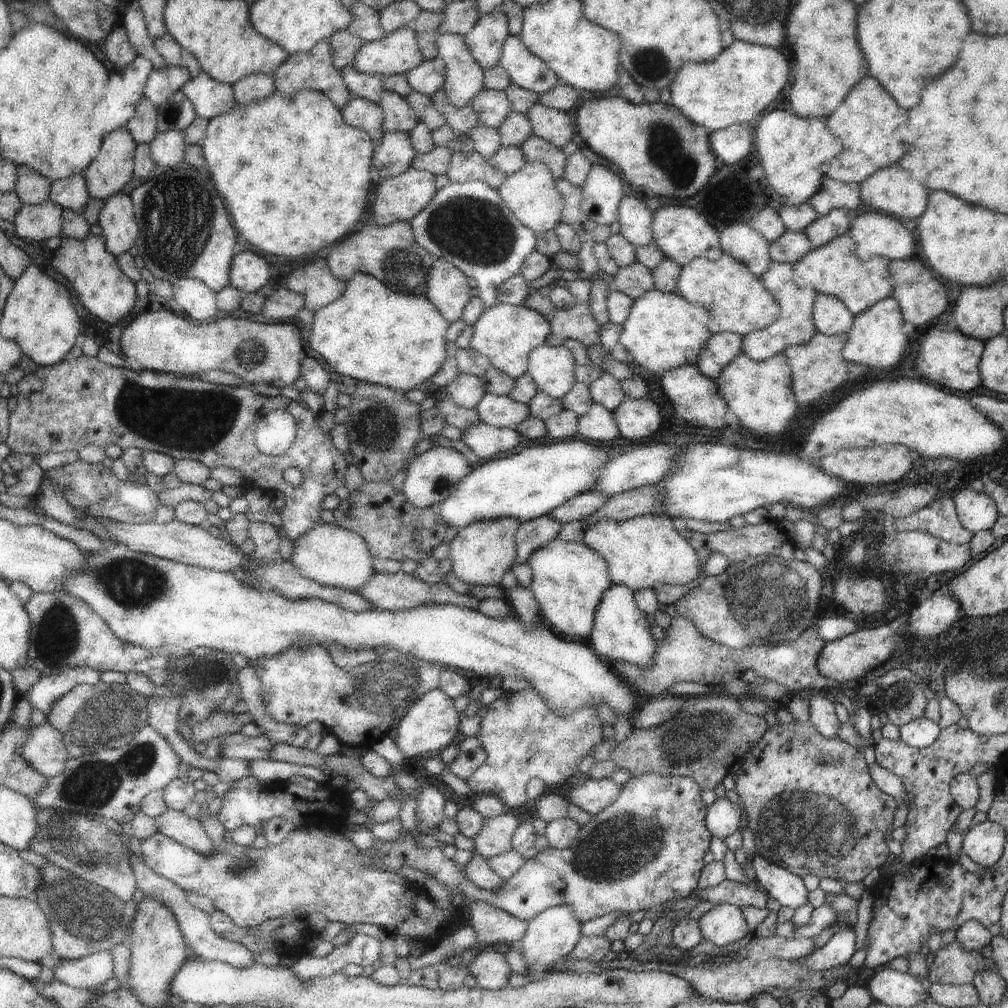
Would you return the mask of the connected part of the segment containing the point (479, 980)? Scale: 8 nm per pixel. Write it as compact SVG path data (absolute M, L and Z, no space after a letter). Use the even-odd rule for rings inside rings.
M488 948L475 956L468 970L476 978L476 986L488 990L506 988L512 968L503 953Z

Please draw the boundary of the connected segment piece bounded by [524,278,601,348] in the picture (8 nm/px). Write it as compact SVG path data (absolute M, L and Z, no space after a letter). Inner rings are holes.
M578 278L578 280L574 280L574 282L552 282L544 288L540 288L539 290L532 289L530 291L528 298L526 298L526 302L524 302L524 307L542 313L552 324L553 331L546 342L547 345L551 345L552 347L564 347L564 342L566 342L566 340L578 340L587 348L594 346L594 344L600 344L601 327L591 310L592 285L593 282L586 280L586 278ZM557 285L567 288L570 293L572 293L572 296L575 298L575 304L572 307L557 308L554 306L550 298L550 292Z

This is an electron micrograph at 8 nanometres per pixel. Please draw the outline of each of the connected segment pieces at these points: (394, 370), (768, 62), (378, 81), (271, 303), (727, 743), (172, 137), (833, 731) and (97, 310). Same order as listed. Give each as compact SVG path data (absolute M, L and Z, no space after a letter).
M360 273L356 275L354 279L347 282L347 290L344 292L340 299L324 306L320 311L314 313L312 322L312 335L308 338L308 345L318 352L328 364L330 364L332 370L336 371L343 377L349 376L355 379L356 382L370 383L372 385L378 385L382 387L389 387L392 389L400 389L406 393L413 389L418 388L423 383L427 382L432 376L436 375L436 372L440 371L443 364L447 360L447 331L448 320L439 312L438 309L432 305L432 302L425 296L412 296L412 294L396 294L396 290L392 291L387 285L384 285L378 277L368 275L367 273Z
M735 40L712 62L684 64L670 84L672 96L670 96L669 105L674 105L688 120L706 128L707 132L711 134L734 124L746 124L758 120L758 114L768 104L772 104L778 98L778 94L782 92L782 88L786 86L788 74L790 74L790 68L788 68L788 62L786 62L782 50Z
M348 66L340 71L347 88L351 90L352 98L360 97L376 104L384 94L383 75L370 75L357 72L353 66Z
M278 288L272 296L268 296L262 316L268 320L278 320L278 322L295 322L296 314L304 308L304 296L292 292L288 288Z
M696 695L668 722L648 729L633 728L632 734L620 744L615 744L611 760L617 768L627 769L632 776L660 774L660 776L689 777L699 782L703 791L715 789L722 776L726 776L734 764L751 750L768 731L764 718L744 712L740 698L726 695Z
M166 131L158 133L150 144L150 155L156 165L164 168L180 166L184 163L187 144L182 131Z
M817 694L809 698L810 704L810 722L815 725L819 733L824 737L838 739L838 733L842 723L838 720L835 712L835 702Z
M91 234L84 240L62 236L60 247L52 258L52 266L68 280L82 306L102 322L120 322L130 314L130 310L136 304L134 282L130 282L122 273L117 258L107 249L106 242L101 236Z

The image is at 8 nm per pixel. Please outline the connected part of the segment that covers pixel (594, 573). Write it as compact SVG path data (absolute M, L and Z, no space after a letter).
M554 539L538 548L527 566L534 574L530 589L540 606L545 626L556 635L586 641L595 627L604 596L614 586L608 562L581 542Z

